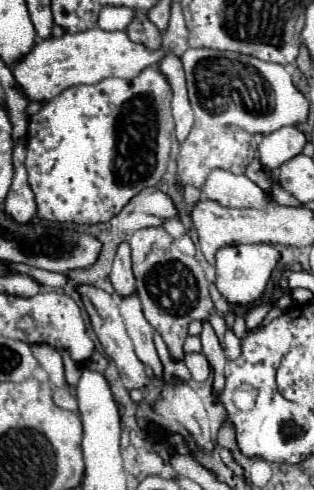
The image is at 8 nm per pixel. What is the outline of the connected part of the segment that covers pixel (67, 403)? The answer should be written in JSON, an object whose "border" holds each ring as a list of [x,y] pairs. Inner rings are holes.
{"border":[[[56,389],[54,395],[52,395],[52,399],[54,399],[54,403],[56,403],[58,407],[62,407],[62,409],[68,409],[68,411],[76,411],[76,409],[78,409],[78,403],[76,403],[76,399],[70,395],[68,389]]]}

